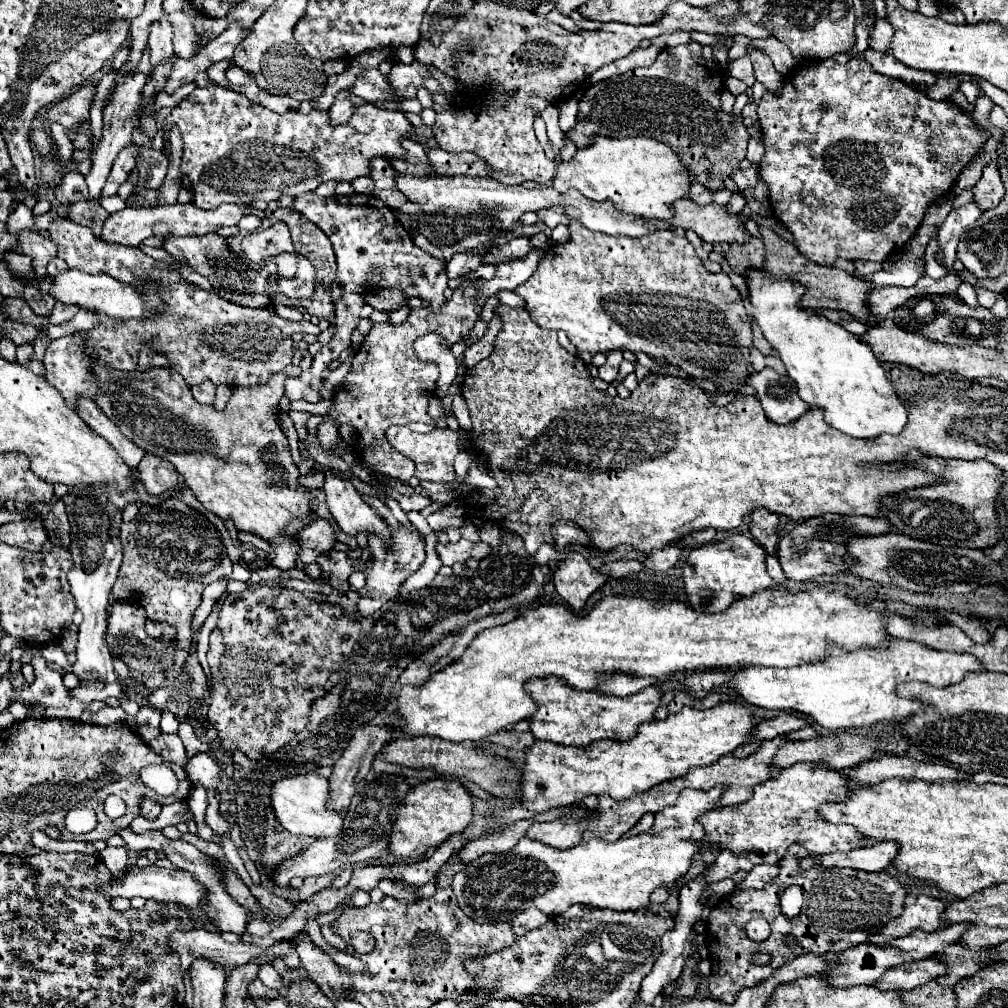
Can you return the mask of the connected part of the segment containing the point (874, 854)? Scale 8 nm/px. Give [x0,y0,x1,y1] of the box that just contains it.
[802,842,900,872]

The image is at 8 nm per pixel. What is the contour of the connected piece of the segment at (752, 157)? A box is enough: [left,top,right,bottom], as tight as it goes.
[746,138,764,164]

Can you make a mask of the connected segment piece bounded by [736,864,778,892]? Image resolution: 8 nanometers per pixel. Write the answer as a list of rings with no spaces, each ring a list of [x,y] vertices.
[[[766,864],[764,866],[754,866],[748,872],[746,880],[736,886],[736,890],[740,890],[740,892],[742,890],[760,890],[760,888],[766,886],[766,882],[774,880],[776,874],[778,874],[778,866],[766,866]]]

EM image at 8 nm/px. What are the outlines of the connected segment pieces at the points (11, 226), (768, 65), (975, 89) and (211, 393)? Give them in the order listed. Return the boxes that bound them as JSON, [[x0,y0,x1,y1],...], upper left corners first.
[[6,203,36,235],[750,48,782,92],[960,82,982,104],[192,380,216,404]]

